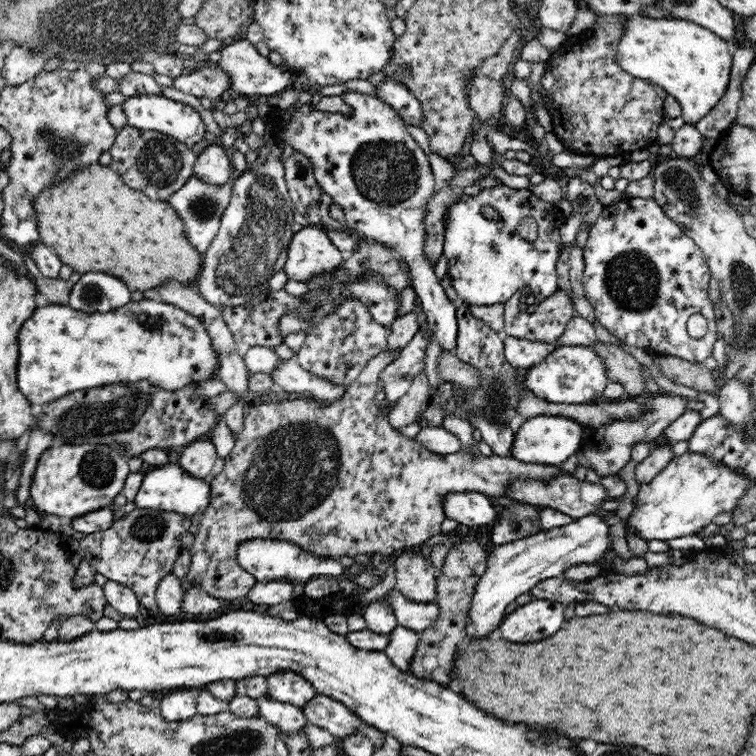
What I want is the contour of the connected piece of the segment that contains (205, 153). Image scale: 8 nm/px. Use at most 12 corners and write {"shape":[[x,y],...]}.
{"shape":[[212,142],[197,156],[196,178],[226,184],[232,163],[226,151]]}

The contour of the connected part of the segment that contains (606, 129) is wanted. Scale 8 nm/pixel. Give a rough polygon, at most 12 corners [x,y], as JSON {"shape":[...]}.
{"shape":[[627,16],[551,52],[549,129],[576,155],[657,142],[667,92],[616,60]]}

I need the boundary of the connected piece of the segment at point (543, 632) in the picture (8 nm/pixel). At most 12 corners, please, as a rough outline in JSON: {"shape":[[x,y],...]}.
{"shape":[[533,598],[509,610],[497,635],[520,644],[560,630],[560,602]]}

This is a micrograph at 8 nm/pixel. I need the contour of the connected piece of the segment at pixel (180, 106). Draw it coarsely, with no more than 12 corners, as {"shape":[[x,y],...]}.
{"shape":[[164,95],[122,103],[128,126],[192,147],[209,137],[200,114]]}

